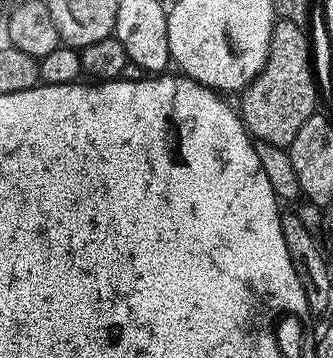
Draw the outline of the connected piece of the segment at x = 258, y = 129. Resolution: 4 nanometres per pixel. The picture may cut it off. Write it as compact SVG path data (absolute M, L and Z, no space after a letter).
M278 19L271 25L271 37L267 42L266 59L258 72L252 77L250 84L243 89L237 111L243 118L248 132L260 144L290 149L293 138L297 138L297 130L305 126L310 116L316 115L315 108L315 72L311 69L311 44L307 41L304 29L292 21Z

